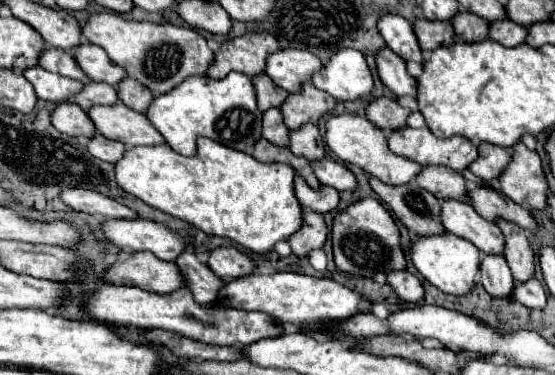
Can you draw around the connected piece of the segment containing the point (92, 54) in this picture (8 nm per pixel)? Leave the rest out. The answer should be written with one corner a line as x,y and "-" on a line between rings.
80,44
72,50
72,54
90,80
118,86
128,76
126,70
122,70
122,66
110,62
106,52
94,44

